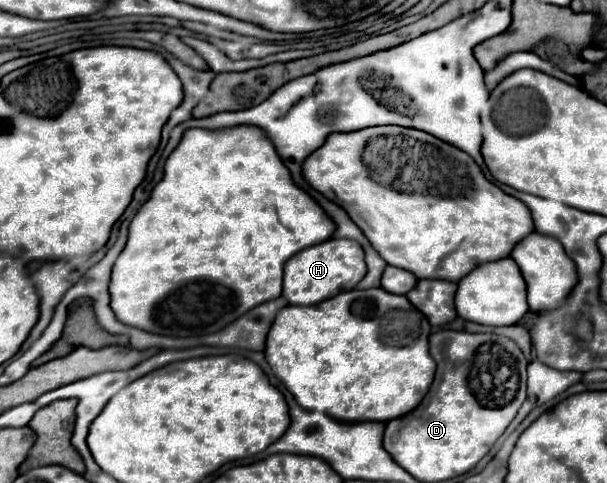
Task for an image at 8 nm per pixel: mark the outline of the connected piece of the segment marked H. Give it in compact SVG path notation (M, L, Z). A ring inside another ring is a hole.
M327 239L323 243L317 243L315 247L307 247L293 255L285 267L283 267L283 297L291 305L315 305L325 299L331 299L333 295L339 295L343 291L351 291L363 277L365 277L365 253L361 245L353 239Z

